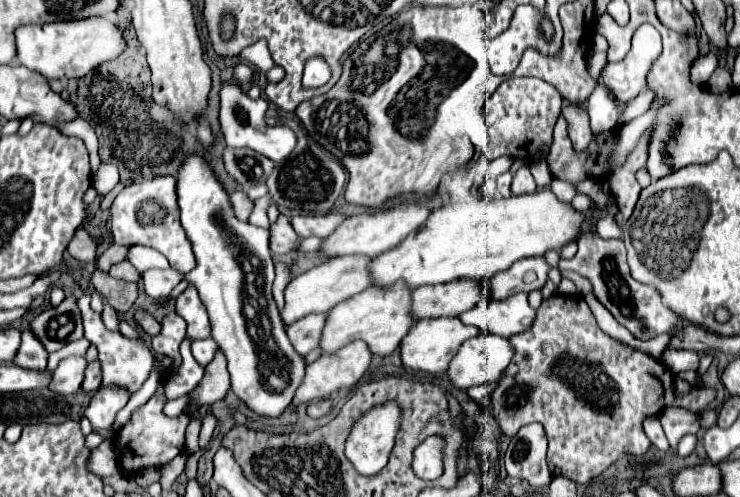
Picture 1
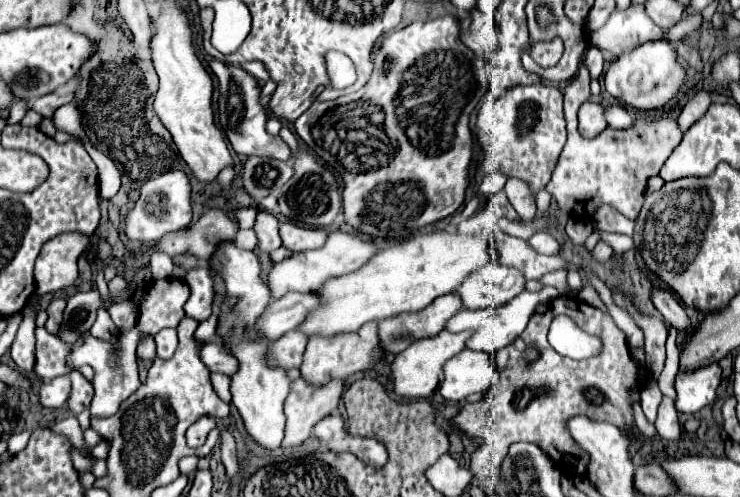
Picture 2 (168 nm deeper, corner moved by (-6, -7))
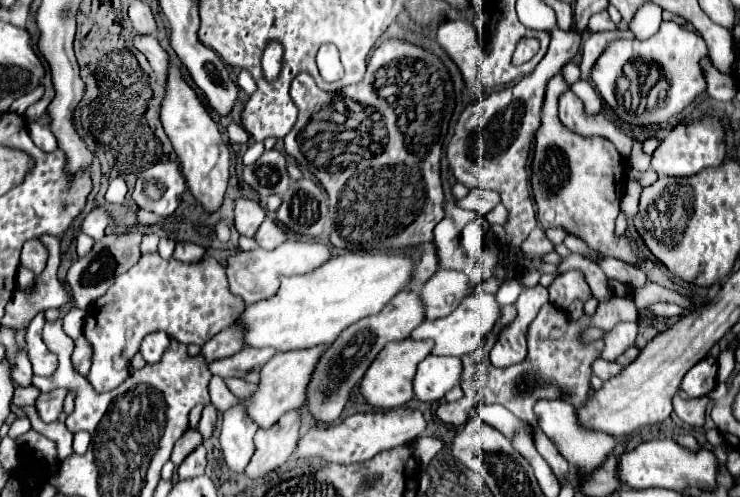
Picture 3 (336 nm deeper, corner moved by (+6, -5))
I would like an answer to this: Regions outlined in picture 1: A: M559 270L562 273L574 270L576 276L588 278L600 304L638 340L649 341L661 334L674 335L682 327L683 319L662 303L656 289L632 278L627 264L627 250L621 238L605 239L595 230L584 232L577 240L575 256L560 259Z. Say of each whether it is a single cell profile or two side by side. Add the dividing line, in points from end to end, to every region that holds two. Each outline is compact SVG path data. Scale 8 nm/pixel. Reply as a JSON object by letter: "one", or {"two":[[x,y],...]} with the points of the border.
{"A":"one"}

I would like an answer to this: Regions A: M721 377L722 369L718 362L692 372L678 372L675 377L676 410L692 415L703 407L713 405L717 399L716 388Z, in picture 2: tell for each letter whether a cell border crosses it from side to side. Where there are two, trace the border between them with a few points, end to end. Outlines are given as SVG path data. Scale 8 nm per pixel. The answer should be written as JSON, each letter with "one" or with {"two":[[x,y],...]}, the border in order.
{"A":"one"}

